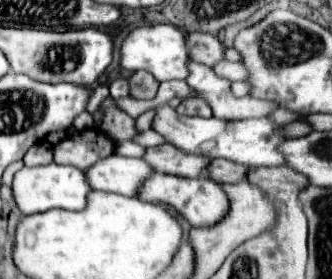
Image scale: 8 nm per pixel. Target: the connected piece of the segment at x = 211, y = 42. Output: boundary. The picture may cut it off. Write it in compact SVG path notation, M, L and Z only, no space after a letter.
M189 32L185 36L185 44L187 44L189 58L193 62L201 62L201 64L213 66L219 60L223 60L223 46L221 46L219 38L211 36L211 34L205 34L205 32Z

